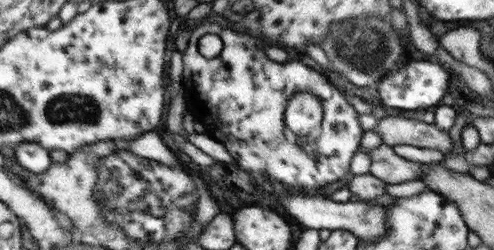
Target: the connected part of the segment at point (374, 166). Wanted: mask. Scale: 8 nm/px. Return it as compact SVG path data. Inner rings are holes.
M382 143L370 150L369 173L388 185L404 183L425 175L424 165L400 157L394 148Z

